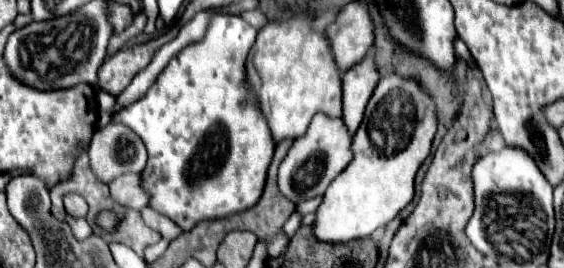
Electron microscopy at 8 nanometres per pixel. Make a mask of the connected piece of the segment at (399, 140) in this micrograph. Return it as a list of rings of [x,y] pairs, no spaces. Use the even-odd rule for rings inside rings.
[[[387,72],[379,80],[379,86],[375,88],[375,94],[367,104],[365,118],[353,136],[355,156],[351,164],[329,184],[323,196],[323,204],[317,208],[315,236],[323,242],[349,242],[357,238],[367,238],[377,228],[387,226],[413,200],[415,176],[419,166],[429,156],[435,132],[437,132],[437,110],[431,96],[421,88],[421,84],[415,78],[401,78],[401,74]],[[371,136],[377,136],[377,148]]]

